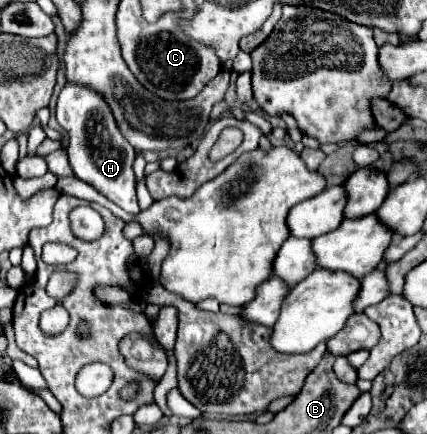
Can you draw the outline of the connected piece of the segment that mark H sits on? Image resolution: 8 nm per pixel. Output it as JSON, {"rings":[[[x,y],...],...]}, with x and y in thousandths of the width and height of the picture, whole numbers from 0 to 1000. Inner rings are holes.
{"rings":[[[155,191],[136,237],[131,237],[131,274],[145,288],[145,297],[155,297],[159,306],[159,366],[164,366],[164,385],[169,385],[169,403],[206,426],[215,426],[230,445],[248,449],[258,463],[267,463],[276,477],[286,477],[290,486],[319,495],[328,491],[323,477],[323,459],[319,459],[319,408],[314,408],[314,339],[286,316],[267,265],[258,260],[258,247],[248,242],[244,224],[197,196],[173,196],[173,191]],[[211,293],[220,293],[225,302],[234,302],[234,329],[230,339],[211,334],[206,320],[206,302]]]}

